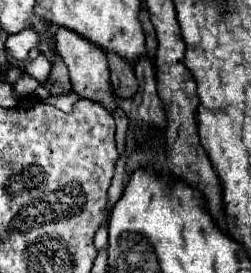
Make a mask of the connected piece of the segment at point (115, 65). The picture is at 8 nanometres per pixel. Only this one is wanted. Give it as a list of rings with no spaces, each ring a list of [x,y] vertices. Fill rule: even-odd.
[[[107,52],[107,60],[109,60],[111,82],[113,82],[115,94],[119,98],[133,98],[137,94],[137,88],[139,88],[133,66],[127,64],[123,58],[119,58],[113,52]]]

